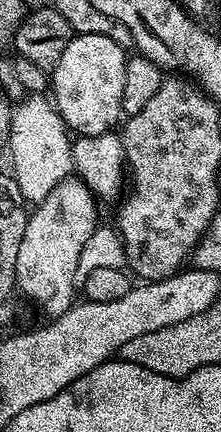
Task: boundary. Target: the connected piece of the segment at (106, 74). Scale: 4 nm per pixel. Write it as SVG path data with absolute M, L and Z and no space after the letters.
M74 34L70 38L67 50L63 50L59 62L51 69L51 100L70 133L94 136L114 131L122 123L126 59L126 49L103 34Z

